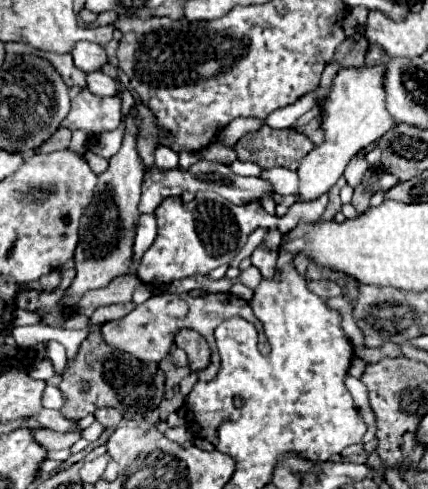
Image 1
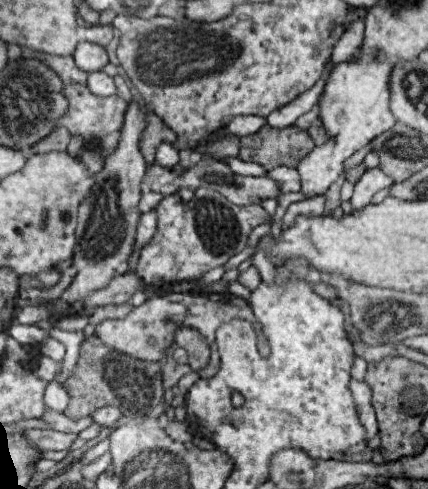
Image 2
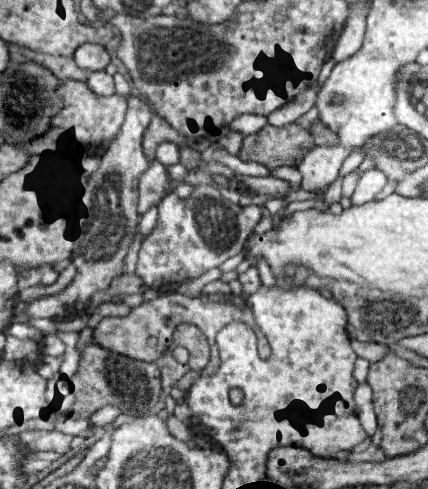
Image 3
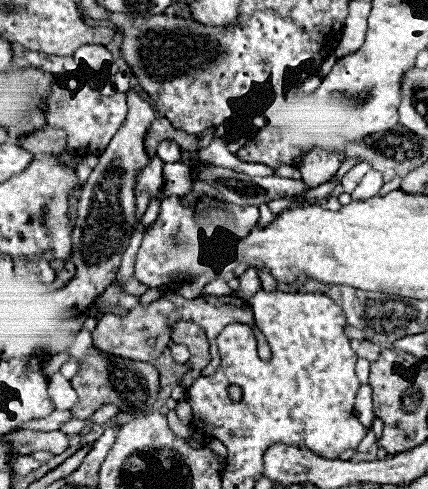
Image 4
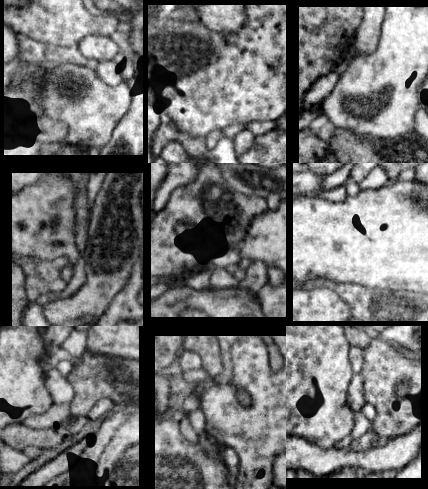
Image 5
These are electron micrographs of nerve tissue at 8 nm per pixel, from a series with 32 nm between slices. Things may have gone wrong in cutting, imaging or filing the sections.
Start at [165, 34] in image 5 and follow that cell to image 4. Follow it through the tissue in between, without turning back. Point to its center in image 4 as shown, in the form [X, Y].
[200, 76]

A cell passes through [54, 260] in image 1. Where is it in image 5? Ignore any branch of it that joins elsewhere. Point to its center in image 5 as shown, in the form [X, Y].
[39, 223]

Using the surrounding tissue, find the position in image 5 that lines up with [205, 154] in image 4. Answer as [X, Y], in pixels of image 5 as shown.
[209, 158]

